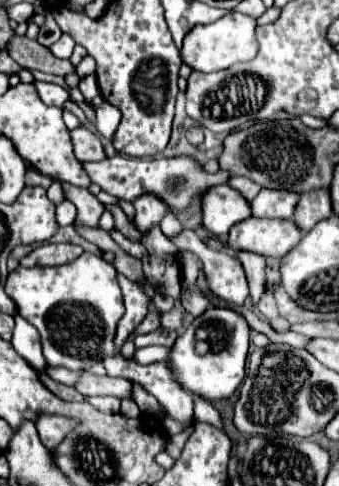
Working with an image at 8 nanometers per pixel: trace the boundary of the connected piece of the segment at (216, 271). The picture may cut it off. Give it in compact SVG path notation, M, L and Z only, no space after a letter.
M181 230L177 236L171 236L169 240L175 246L185 246L185 250L191 250L199 256L199 260L203 262L207 286L215 296L235 306L241 306L245 302L245 298L249 296L249 288L243 266L239 264L237 256L229 252L209 250L193 230Z

